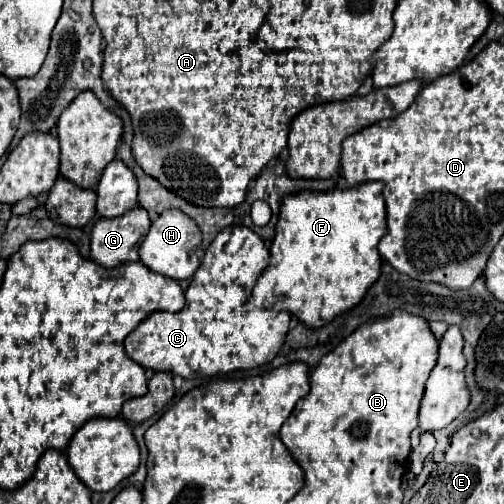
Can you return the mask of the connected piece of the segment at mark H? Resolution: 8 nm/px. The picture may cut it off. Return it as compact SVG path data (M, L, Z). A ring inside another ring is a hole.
M167 209L151 223L151 229L149 229L145 241L139 247L139 259L151 271L157 271L157 273L167 275L167 277L177 279L177 281L187 279L199 267L201 239L203 239L201 231L199 231L197 223L189 215L185 215L179 209Z

